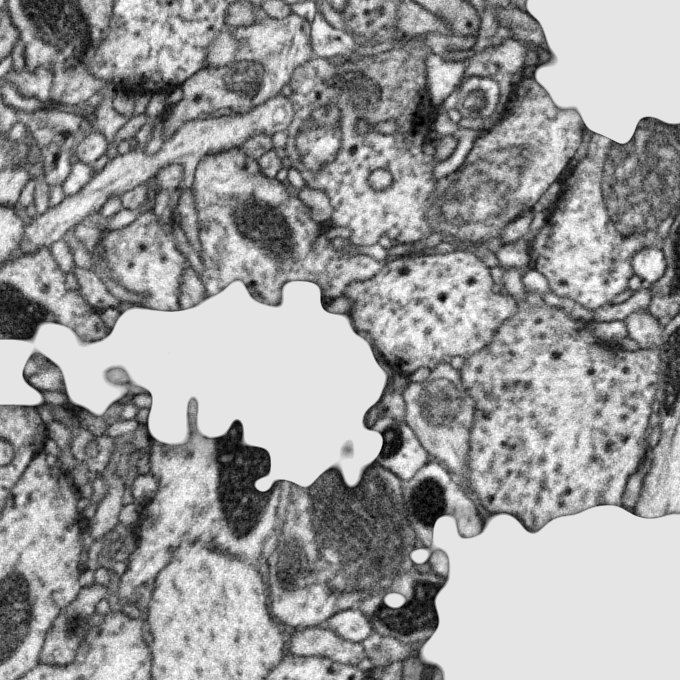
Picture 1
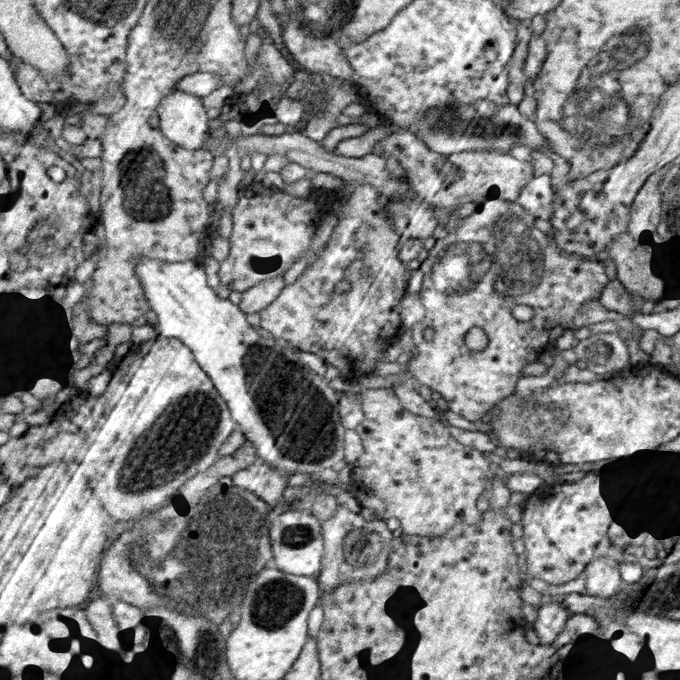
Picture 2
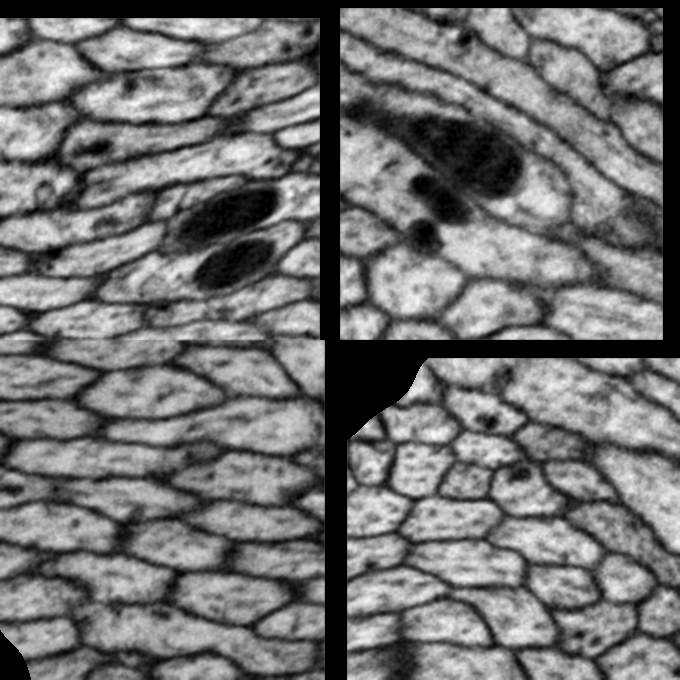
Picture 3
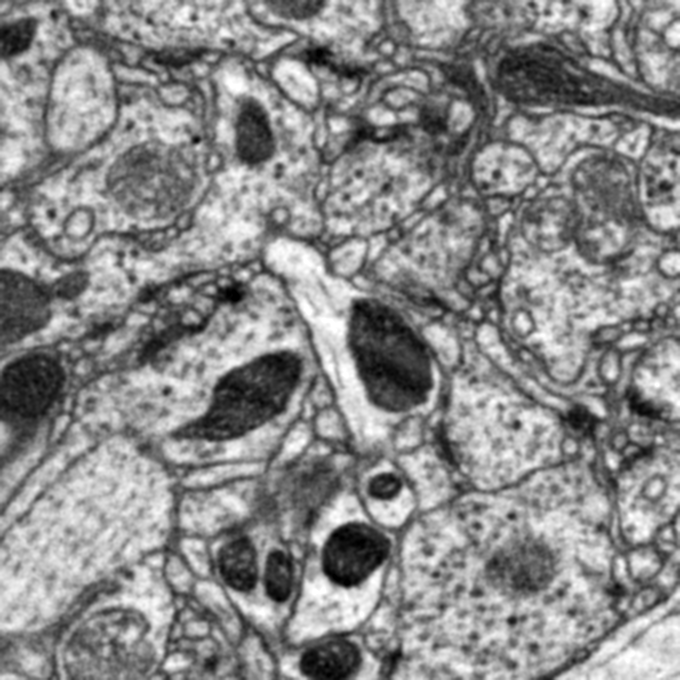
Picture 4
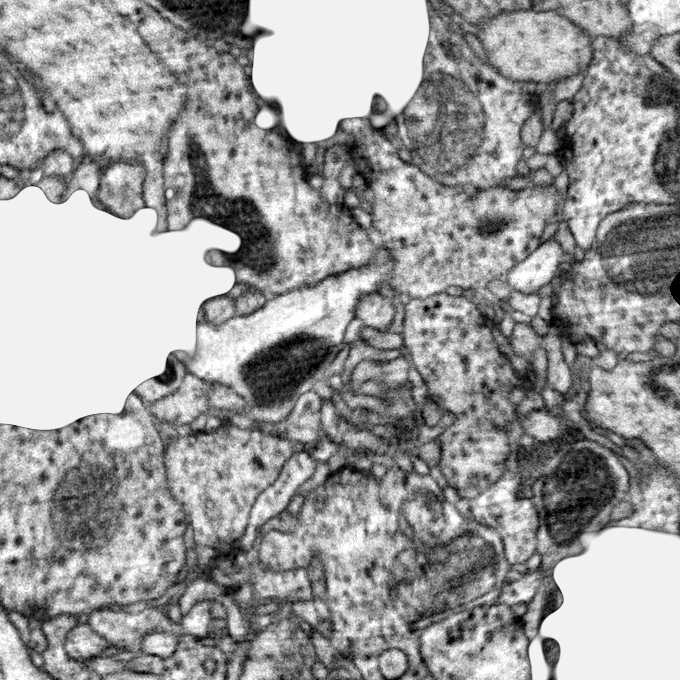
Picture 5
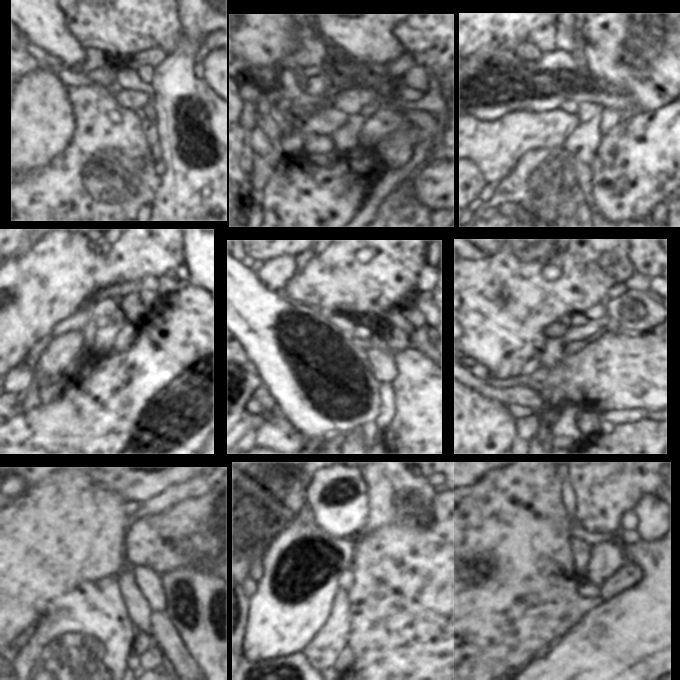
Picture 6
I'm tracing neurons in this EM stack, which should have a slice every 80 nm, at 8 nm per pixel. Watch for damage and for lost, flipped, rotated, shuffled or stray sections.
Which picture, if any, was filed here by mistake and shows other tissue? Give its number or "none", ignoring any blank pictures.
3

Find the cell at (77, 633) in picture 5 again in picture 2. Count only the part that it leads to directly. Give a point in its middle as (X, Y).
(550, 621)

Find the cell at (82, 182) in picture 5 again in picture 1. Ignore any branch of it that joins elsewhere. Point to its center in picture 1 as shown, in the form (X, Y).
(352, 623)

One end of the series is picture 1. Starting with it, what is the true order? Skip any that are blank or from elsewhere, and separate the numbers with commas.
1, 2, 6, 4, 5

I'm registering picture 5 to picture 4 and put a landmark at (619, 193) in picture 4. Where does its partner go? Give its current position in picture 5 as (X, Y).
(459, 590)

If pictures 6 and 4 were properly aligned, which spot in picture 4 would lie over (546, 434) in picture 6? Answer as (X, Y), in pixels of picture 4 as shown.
(595, 441)

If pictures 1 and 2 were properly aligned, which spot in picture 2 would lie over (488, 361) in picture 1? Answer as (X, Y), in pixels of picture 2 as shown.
(418, 553)

